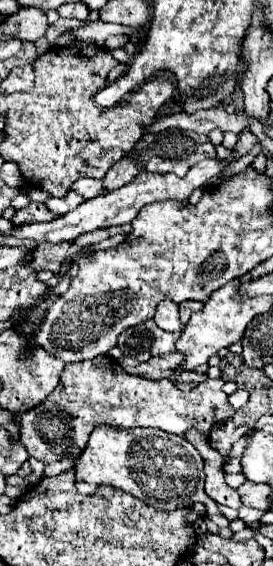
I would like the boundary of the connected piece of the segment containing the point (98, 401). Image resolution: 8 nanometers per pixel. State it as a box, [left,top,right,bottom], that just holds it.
[20,356,234,464]

